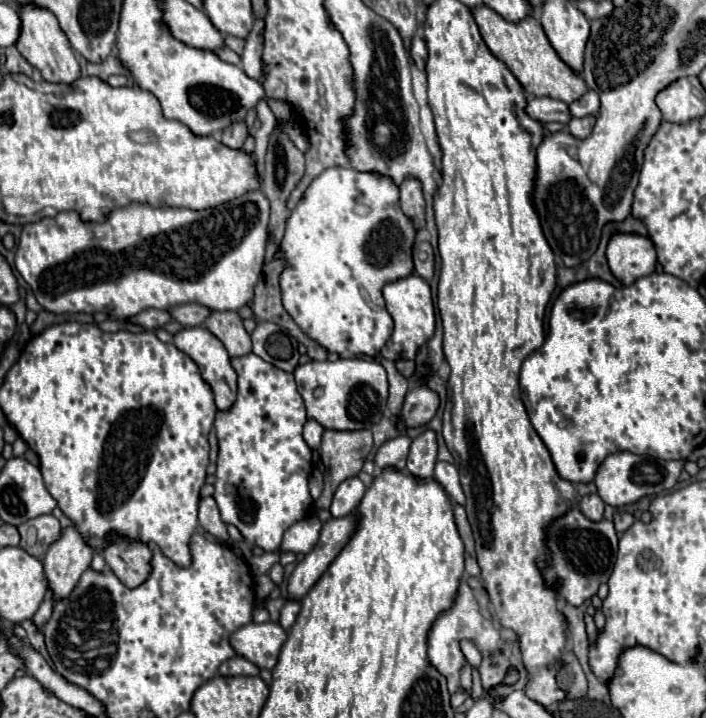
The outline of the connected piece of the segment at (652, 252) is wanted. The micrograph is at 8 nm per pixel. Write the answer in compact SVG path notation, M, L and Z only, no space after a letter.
M634 232L612 234L606 258L612 274L622 282L634 282L636 278L648 276L656 268L656 248L648 236Z

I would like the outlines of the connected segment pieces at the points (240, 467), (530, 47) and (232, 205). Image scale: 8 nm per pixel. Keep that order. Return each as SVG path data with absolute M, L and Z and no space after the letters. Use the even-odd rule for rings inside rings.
M254 352L238 358L230 358L234 372L238 374L238 396L228 410L218 410L214 428L218 436L218 462L216 482L212 498L218 504L220 516L226 524L234 524L242 536L264 552L274 552L282 544L284 532L298 520L306 518L312 510L312 496L308 490L308 474L312 472L312 450L302 438L302 426L306 424L304 402L296 390L294 374L284 372L264 362ZM236 490L250 498L242 510L236 510Z
M484 4L472 8L472 16L480 28L480 34L488 50L510 68L510 72L522 84L526 96L548 96L568 104L586 92L584 80L558 58L542 30L542 24L534 16L528 16L520 22L508 22Z
M252 190L246 192L244 196L238 196L232 202L220 204L216 206L216 210L188 210L188 208L152 208L148 204L130 204L126 208L114 208L104 222L84 222L80 218L78 212L60 212L54 218L42 218L38 222L26 224L22 228L22 236L16 248L16 268L22 274L22 278L30 284L30 288L36 294L36 300L40 302L42 308L46 308L48 312L54 314L74 314L74 312L86 312L86 314L94 314L94 312L106 312L108 316L114 318L128 318L132 314L138 314L142 310L148 308L156 308L156 310L166 310L168 306L178 306L178 304L188 304L188 302L198 302L210 310L240 310L244 304L248 304L254 296L254 286L262 274L262 264L264 264L264 248L266 248L266 240L268 240L268 216L270 216L270 202L268 198L262 194L262 190Z

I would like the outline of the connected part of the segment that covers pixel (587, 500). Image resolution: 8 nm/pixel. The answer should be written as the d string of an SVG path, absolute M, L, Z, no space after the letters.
M590 494L590 496L582 496L580 500L580 510L586 518L590 520L602 520L604 518L604 502L598 494Z

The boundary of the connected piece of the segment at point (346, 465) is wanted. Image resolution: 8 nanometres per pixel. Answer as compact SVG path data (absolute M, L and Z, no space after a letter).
M324 430L320 456L326 466L324 474L324 490L320 498L314 502L316 508L330 508L336 486L344 482L344 478L356 476L372 450L372 432L370 430Z

